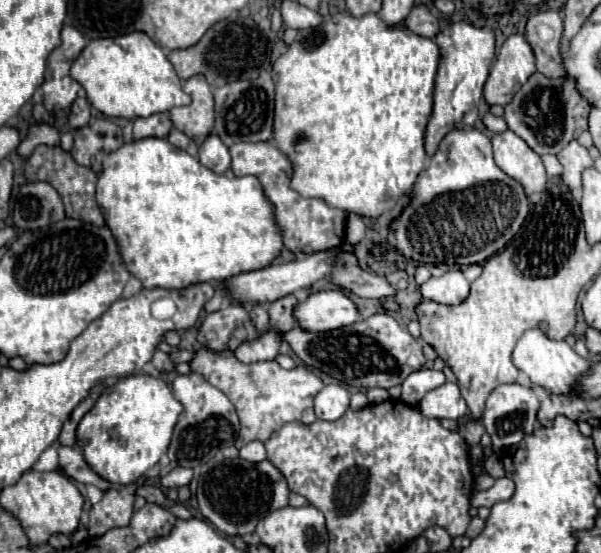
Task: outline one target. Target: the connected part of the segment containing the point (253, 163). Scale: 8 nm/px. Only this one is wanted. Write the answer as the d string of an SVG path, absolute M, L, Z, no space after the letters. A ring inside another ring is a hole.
M269 141L259 143L239 143L229 147L231 153L231 171L235 175L255 175L263 187L265 195L275 205L275 217L277 225L281 229L285 247L295 253L317 253L317 251L329 251L343 243L345 237L345 211L327 207L321 199L305 199L297 191L291 189L291 163L289 159ZM249 145L249 147L243 147Z

